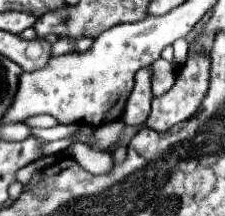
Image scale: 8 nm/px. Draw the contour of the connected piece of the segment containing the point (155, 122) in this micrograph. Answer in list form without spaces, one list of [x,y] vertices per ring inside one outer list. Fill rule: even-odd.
[[[201,54],[187,58],[185,66],[177,72],[173,88],[163,96],[153,98],[153,108],[145,122],[149,128],[166,132],[196,114],[201,100],[207,96],[207,64],[209,60]]]

